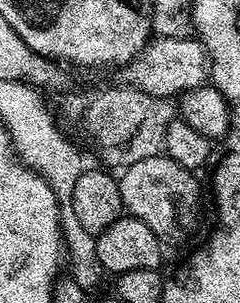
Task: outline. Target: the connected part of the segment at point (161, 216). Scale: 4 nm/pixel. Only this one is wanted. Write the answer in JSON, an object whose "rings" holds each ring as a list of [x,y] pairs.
{"rings":[[[161,152],[149,160],[137,160],[118,175],[123,209],[153,231],[168,247],[183,242],[195,230],[199,218],[199,182],[196,175]]]}

